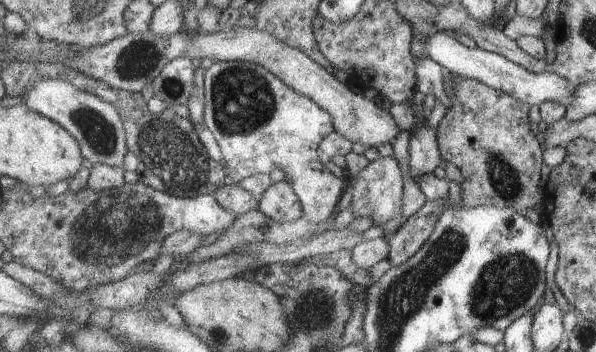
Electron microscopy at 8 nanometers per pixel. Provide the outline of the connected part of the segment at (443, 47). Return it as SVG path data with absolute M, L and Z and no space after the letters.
M438 32L432 34L426 40L426 52L434 62L441 64L452 75L462 76L462 78L469 78L472 80L479 80L492 88L508 93L510 96L515 96L516 100L524 101L524 104L530 106L540 106L544 102L556 102L556 104L563 104L570 106L572 100L575 99L576 90L578 86L572 84L570 80L560 76L554 72L534 73L525 69L523 66L508 60L507 57L500 53L493 53L482 50L477 46L468 48L464 44L460 44L452 32Z

